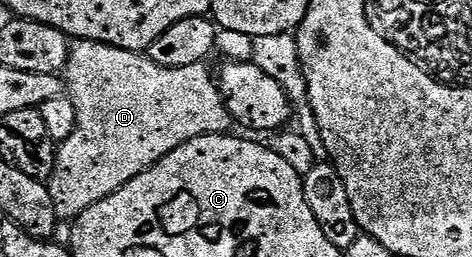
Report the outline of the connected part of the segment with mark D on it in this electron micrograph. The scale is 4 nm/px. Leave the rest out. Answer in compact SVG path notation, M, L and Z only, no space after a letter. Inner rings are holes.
M76 40L71 45L68 54L68 66L66 69L66 92L70 97L71 103L76 105L76 127L69 131L68 137L62 141L56 152L56 164L52 168L52 175L47 181L50 190L50 198L54 202L59 219L68 222L75 221L81 212L86 211L90 206L102 202L110 194L114 194L126 182L130 182L138 174L145 172L147 168L152 168L163 156L170 154L178 146L190 142L199 136L214 136L224 134L233 127L234 121L232 115L228 112L228 105L218 87L217 81L208 73L207 63L201 62L194 66L182 66L181 68L163 68L154 61L149 60L147 55L131 52L125 48L116 48L113 44L100 44L96 40Z

